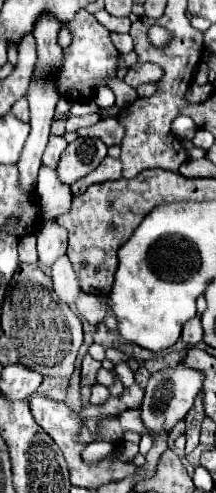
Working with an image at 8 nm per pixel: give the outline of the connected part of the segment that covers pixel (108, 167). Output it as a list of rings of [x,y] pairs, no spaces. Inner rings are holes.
[[[106,157],[102,161],[102,165],[98,165],[98,169],[94,169],[92,173],[88,173],[86,177],[78,179],[74,185],[70,185],[72,189],[72,195],[78,195],[82,193],[88,185],[92,183],[104,183],[104,181],[116,181],[122,177],[122,163],[118,159],[112,159],[112,157]]]

